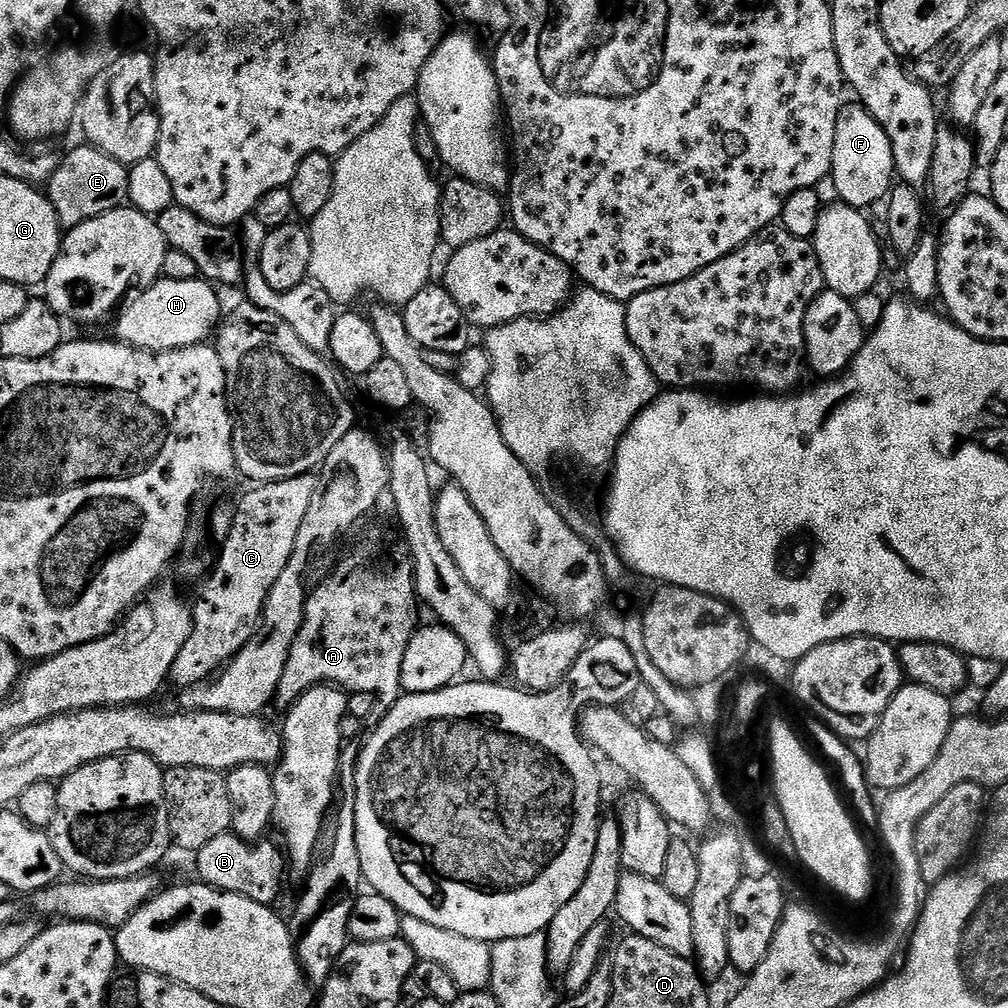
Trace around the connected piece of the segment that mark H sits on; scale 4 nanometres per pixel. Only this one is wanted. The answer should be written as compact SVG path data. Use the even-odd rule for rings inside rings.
M161 278L155 284L143 289L137 300L129 299L119 309L115 317L115 320L117 319L115 339L121 344L132 344L136 348L145 348L151 352L189 348L195 344L205 343L217 331L222 320L220 300L216 297L215 290L217 291L203 278L186 282Z

